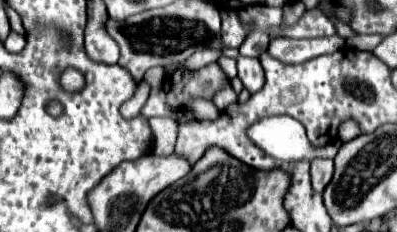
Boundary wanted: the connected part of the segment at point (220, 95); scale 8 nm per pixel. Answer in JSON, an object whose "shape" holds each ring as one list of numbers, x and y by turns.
{"shape":[[225,84,221,90,217,90,215,92,215,96,213,96,213,104,219,108,219,110,225,110,225,106,229,106,229,104,233,104,237,100,237,94,233,92,233,88,229,86,229,84]]}

